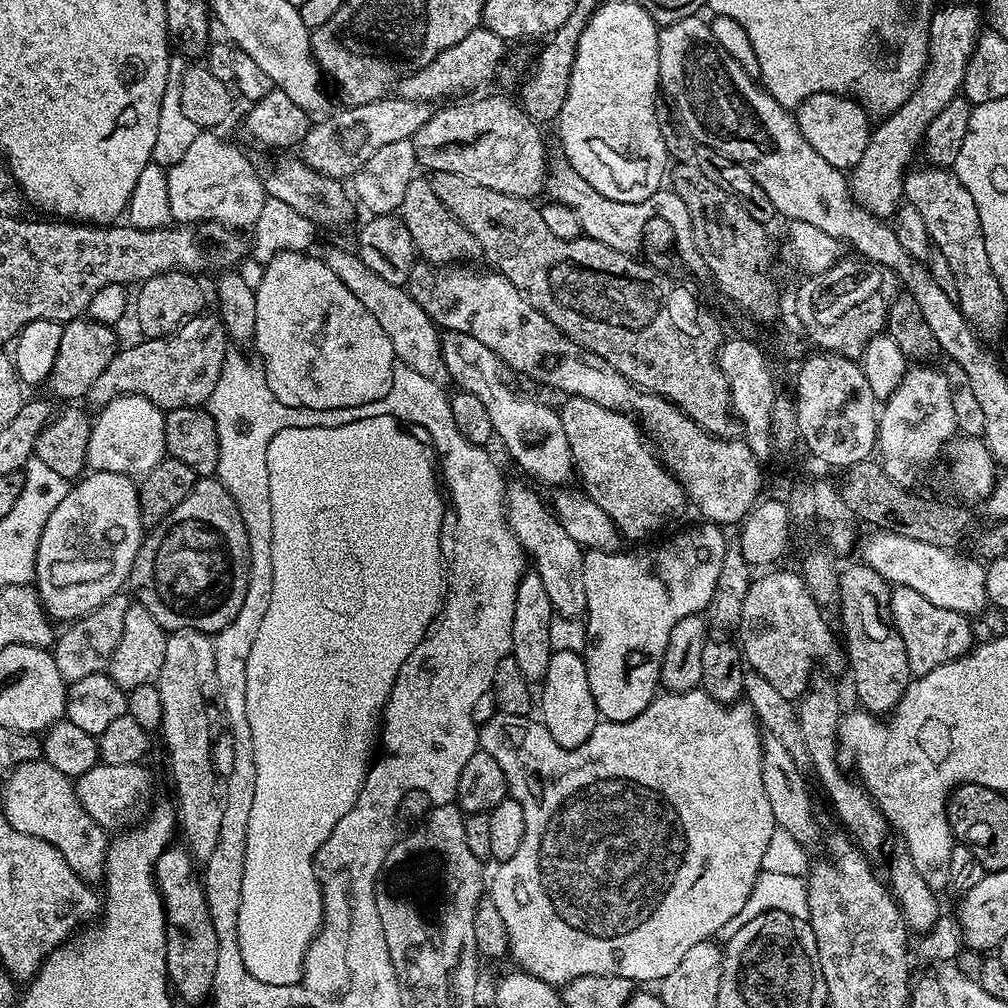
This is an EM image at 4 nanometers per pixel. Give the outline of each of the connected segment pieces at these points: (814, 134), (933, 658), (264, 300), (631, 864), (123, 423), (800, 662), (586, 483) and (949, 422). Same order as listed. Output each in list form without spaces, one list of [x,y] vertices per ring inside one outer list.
[[[819,92],[808,96],[795,109],[796,125],[802,130],[806,142],[830,162],[830,166],[841,170],[851,170],[866,154],[866,146],[870,135],[869,113],[864,105],[850,96],[839,96],[837,92]]]
[[[909,586],[893,587],[890,610],[892,625],[896,627],[898,634],[902,634],[902,646],[906,646],[908,670],[913,677],[926,674],[951,660],[957,660],[959,656],[965,656],[974,647],[971,624],[973,621],[967,615],[934,605]]]
[[[307,251],[280,252],[263,265],[260,281],[255,281],[257,318],[254,321],[254,345],[260,351],[259,363],[264,383],[274,398],[291,408],[310,410],[338,410],[375,404],[390,390],[394,365],[397,363],[386,330],[378,326],[374,314],[346,290],[323,259],[316,260]]]
[[[691,688],[689,692],[669,692],[657,694],[650,702],[650,706],[646,706],[646,710],[642,710],[642,714],[638,714],[638,718],[630,718],[626,722],[614,722],[613,720],[604,720],[598,723],[593,733],[581,745],[576,748],[568,748],[559,745],[558,742],[551,737],[550,730],[539,719],[531,715],[515,716],[508,722],[508,740],[512,746],[508,746],[508,750],[499,756],[497,762],[504,766],[504,777],[508,783],[508,796],[518,802],[518,806],[522,806],[523,821],[526,824],[526,830],[522,834],[522,842],[508,860],[499,861],[495,865],[496,873],[490,876],[490,902],[498,910],[499,917],[506,926],[508,935],[506,937],[506,948],[516,959],[515,967],[522,972],[528,972],[531,976],[537,976],[553,986],[563,986],[569,980],[574,978],[582,978],[586,974],[602,974],[603,976],[621,976],[633,982],[639,980],[652,980],[658,982],[662,978],[666,978],[666,974],[670,974],[670,970],[674,970],[674,966],[678,966],[678,962],[682,962],[682,958],[686,954],[686,950],[690,950],[690,946],[694,946],[703,940],[712,940],[715,932],[720,932],[729,923],[735,921],[736,916],[742,910],[742,906],[746,906],[746,898],[750,896],[750,890],[754,886],[757,876],[760,875],[762,866],[762,853],[766,850],[766,842],[770,842],[770,834],[776,832],[776,823],[774,822],[774,814],[770,810],[770,801],[766,798],[766,786],[762,786],[762,750],[760,749],[760,741],[762,739],[762,728],[756,719],[755,710],[746,702],[737,702],[734,704],[720,704],[714,698],[710,698],[710,694],[706,694],[703,688]]]
[[[120,396],[99,409],[91,421],[87,467],[92,472],[143,474],[154,470],[166,458],[165,413],[144,396]]]
[[[780,570],[765,571],[768,572],[765,576],[757,575],[748,587],[742,602],[738,647],[751,671],[762,674],[782,698],[796,702],[808,689],[816,660],[825,660],[828,664],[840,660],[841,663],[842,648],[837,633],[835,636],[831,626],[824,621],[825,613],[811,596],[801,573],[776,571]]]
[[[568,396],[565,401],[564,405],[559,405],[558,411],[562,418],[562,430],[566,430],[566,442],[570,442],[574,472],[578,480],[580,476],[579,487],[584,495],[602,506],[602,510],[620,531],[621,537],[644,540],[651,532],[666,527],[683,510],[686,495],[680,481],[665,467],[653,445],[646,439],[639,423],[627,412],[615,412],[581,396]]]
[[[909,367],[907,374],[898,382],[898,390],[883,401],[878,412],[878,427],[876,429],[876,448],[878,461],[885,474],[906,489],[913,487],[920,476],[920,467],[936,459],[945,451],[946,445],[957,435],[954,422],[954,406],[950,402],[950,386],[946,382],[943,371],[937,368]]]

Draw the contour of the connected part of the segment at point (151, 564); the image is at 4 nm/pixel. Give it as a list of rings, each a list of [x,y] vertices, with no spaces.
[[[200,478],[192,487],[192,492],[182,498],[182,502],[178,502],[178,506],[174,506],[174,510],[170,510],[170,514],[166,514],[162,519],[155,521],[151,525],[152,533],[145,535],[140,542],[140,549],[134,558],[134,566],[128,575],[127,587],[132,588],[131,595],[135,597],[139,604],[146,606],[146,610],[150,610],[150,614],[154,614],[154,618],[165,630],[172,632],[181,632],[189,628],[190,630],[198,630],[215,634],[220,632],[226,626],[230,626],[230,622],[234,622],[234,618],[242,610],[242,602],[246,598],[247,578],[248,578],[248,540],[246,526],[242,522],[242,514],[238,514],[238,506],[234,502],[234,498],[226,490],[226,486],[222,486],[219,479],[216,478]]]

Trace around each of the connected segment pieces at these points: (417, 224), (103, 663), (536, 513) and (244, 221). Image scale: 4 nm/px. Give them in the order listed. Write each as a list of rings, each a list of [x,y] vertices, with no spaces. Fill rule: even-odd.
[[[417,176],[411,180],[398,214],[410,231],[419,257],[427,263],[448,266],[479,253],[479,244],[473,235],[456,220],[456,216],[446,210],[445,204],[434,194],[432,183],[427,177]]]
[[[117,594],[108,599],[105,604],[98,606],[93,612],[88,612],[79,620],[73,620],[67,625],[65,632],[57,635],[50,651],[58,666],[58,674],[66,682],[87,678],[90,674],[104,672],[110,658],[118,646],[118,638],[122,638],[122,621],[126,618],[130,600],[127,595]]]
[[[509,483],[504,494],[504,507],[510,530],[526,553],[538,578],[542,578],[542,586],[546,590],[546,595],[550,597],[553,613],[571,620],[583,617],[588,611],[586,590],[582,586],[585,549],[581,548],[574,538],[570,538],[566,530],[562,530],[555,512],[545,501],[544,504],[540,501],[538,493],[531,492],[520,484]]]
[[[201,130],[180,161],[167,169],[172,220],[184,226],[213,220],[230,230],[251,229],[258,222],[258,214],[262,214],[266,199],[264,181],[242,149],[216,135],[220,134]]]

